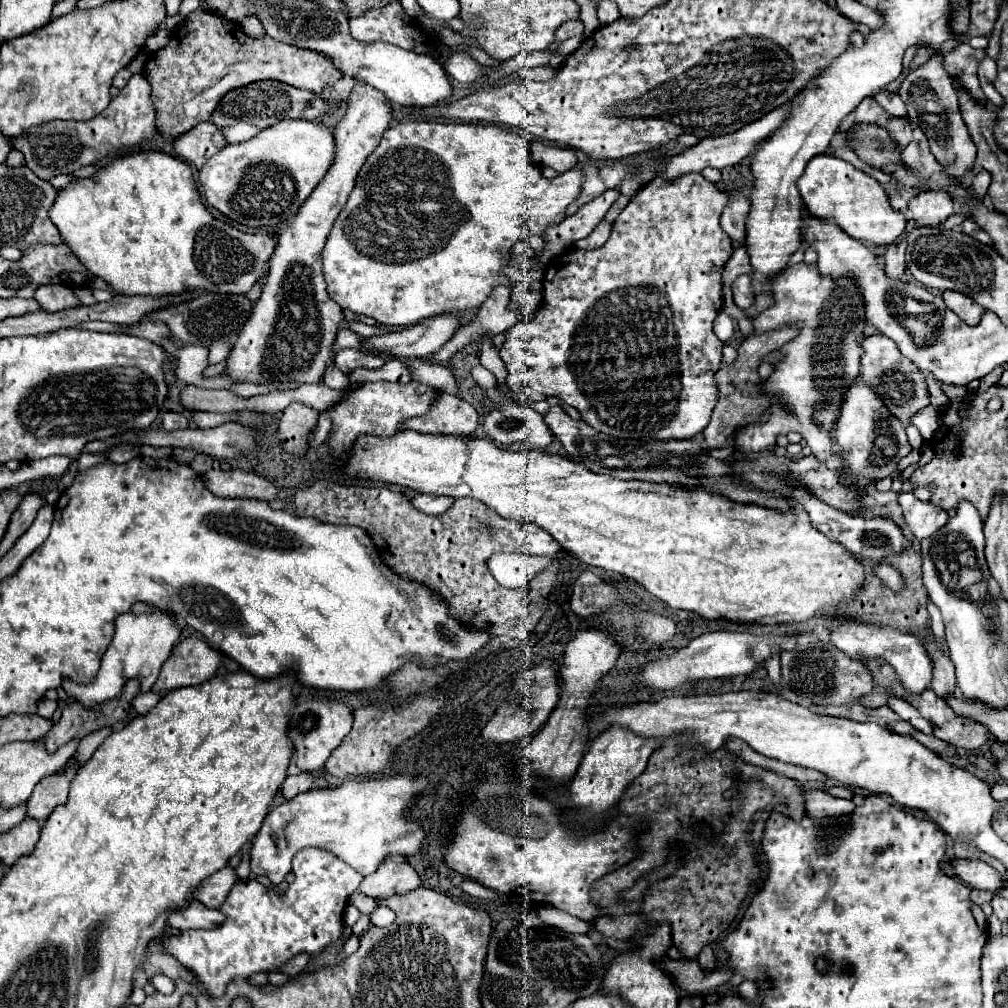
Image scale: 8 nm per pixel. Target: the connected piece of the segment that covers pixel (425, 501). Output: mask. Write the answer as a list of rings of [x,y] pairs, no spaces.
[[[417,494],[413,498],[413,506],[425,514],[443,514],[451,508],[455,498],[449,496],[431,496],[431,494]]]

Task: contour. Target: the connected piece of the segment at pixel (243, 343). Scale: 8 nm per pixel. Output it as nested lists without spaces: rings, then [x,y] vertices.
[[[355,84],[349,96],[345,118],[335,126],[335,158],[329,172],[299,208],[293,224],[279,236],[279,244],[269,260],[265,288],[261,290],[255,308],[241,330],[229,358],[227,374],[239,382],[297,382],[319,384],[323,372],[331,364],[333,342],[337,336],[343,310],[327,294],[321,272],[321,250],[331,232],[335,218],[345,206],[355,178],[367,156],[381,142],[391,120],[391,102],[365,84]]]

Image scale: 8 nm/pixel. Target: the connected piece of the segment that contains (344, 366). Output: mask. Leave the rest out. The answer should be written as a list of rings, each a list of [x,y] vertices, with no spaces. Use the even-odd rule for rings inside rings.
[[[351,348],[341,350],[341,352],[335,356],[335,366],[337,366],[341,372],[345,372],[345,374],[349,374],[349,372],[355,370],[355,368],[379,368],[379,366],[383,366],[383,364],[385,364],[383,358],[371,356],[371,354],[363,354],[363,352],[351,350]]]

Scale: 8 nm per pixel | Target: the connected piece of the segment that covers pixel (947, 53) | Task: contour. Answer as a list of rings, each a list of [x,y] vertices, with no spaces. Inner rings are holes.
[[[959,42],[957,46],[943,50],[941,56],[943,56],[943,68],[953,78],[953,82],[965,88],[973,100],[985,104],[985,94],[981,92],[977,80],[977,66],[979,60],[985,56],[985,50],[975,50],[967,42]]]

